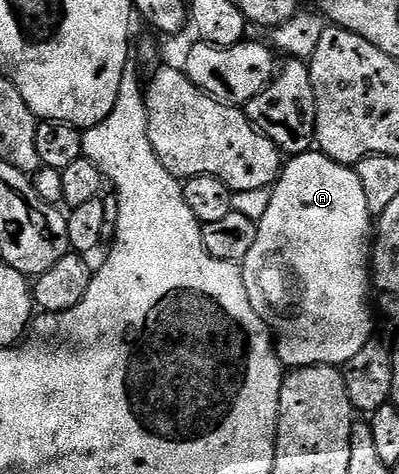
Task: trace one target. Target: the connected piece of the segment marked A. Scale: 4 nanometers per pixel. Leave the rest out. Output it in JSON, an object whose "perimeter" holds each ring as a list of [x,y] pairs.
{"perimeter":[[[308,152],[306,154],[296,154],[290,159],[291,162],[282,167],[281,173],[271,190],[271,199],[269,200],[269,208],[265,211],[265,216],[261,216],[261,220],[257,224],[257,240],[253,240],[253,248],[249,248],[249,256],[245,256],[245,260],[241,264],[243,279],[245,280],[245,292],[249,296],[249,304],[253,304],[253,312],[257,312],[257,316],[261,316],[261,320],[277,335],[277,353],[280,362],[287,368],[298,368],[301,366],[333,366],[342,368],[347,365],[349,360],[353,360],[353,356],[357,356],[357,352],[361,352],[361,348],[365,348],[367,342],[372,341],[371,334],[371,310],[373,314],[373,306],[367,303],[367,294],[369,298],[369,287],[372,285],[371,280],[371,251],[373,249],[373,216],[369,212],[369,204],[365,204],[365,191],[361,188],[361,180],[355,174],[354,169],[350,166],[343,166],[339,162],[335,162],[332,158],[326,158],[324,154],[318,152]]]}

